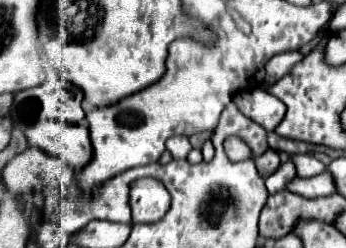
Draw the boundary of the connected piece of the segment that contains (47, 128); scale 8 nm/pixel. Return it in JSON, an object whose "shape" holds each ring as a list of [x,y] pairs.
{"shape":[[[47,119],[27,127],[25,135],[29,145],[55,155],[55,159],[61,159],[65,165],[69,165],[73,169],[73,178],[81,167],[91,161],[93,149],[85,123],[73,125],[61,119]]]}

